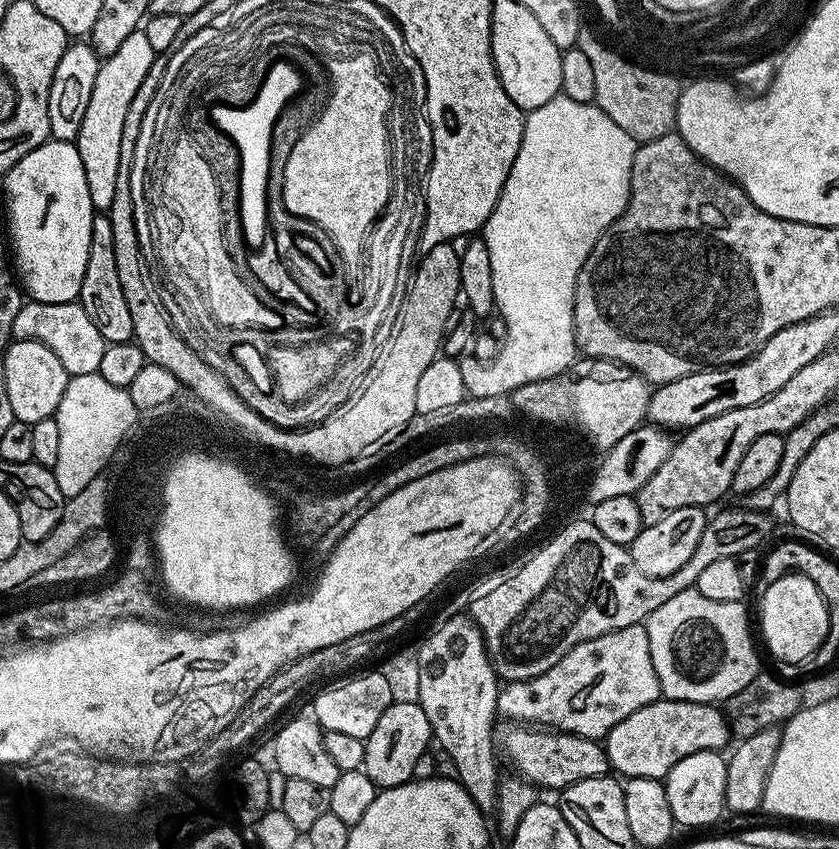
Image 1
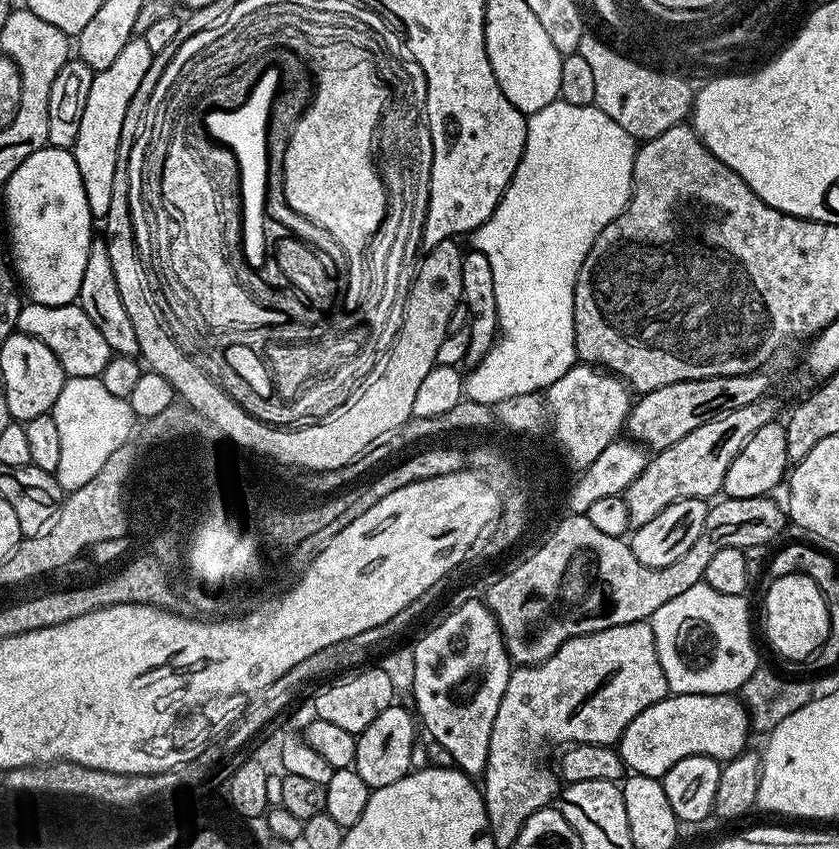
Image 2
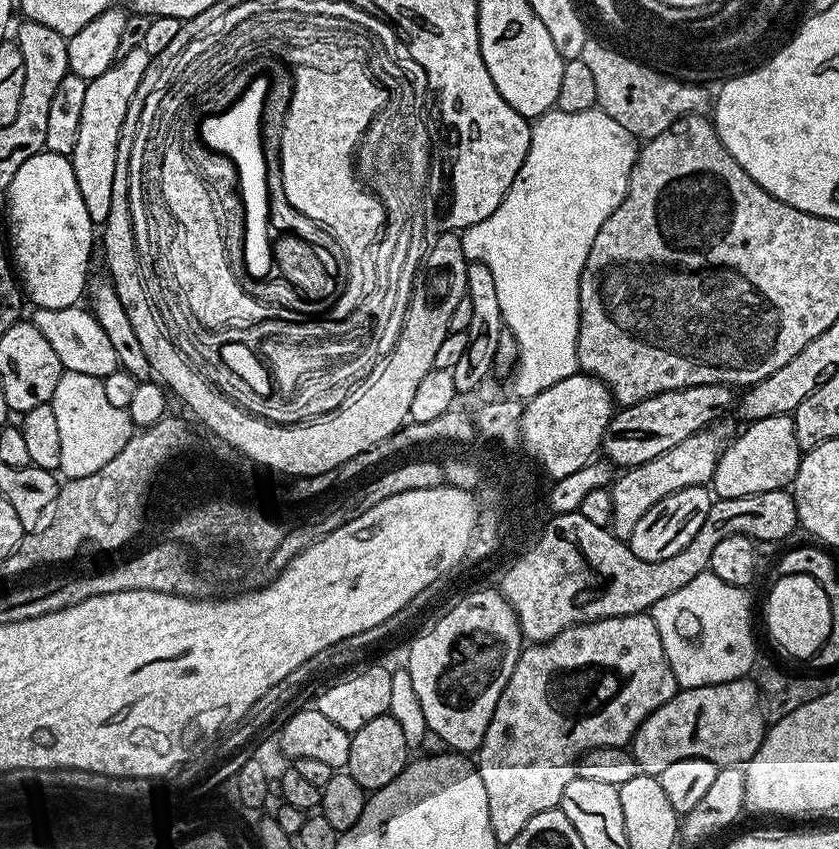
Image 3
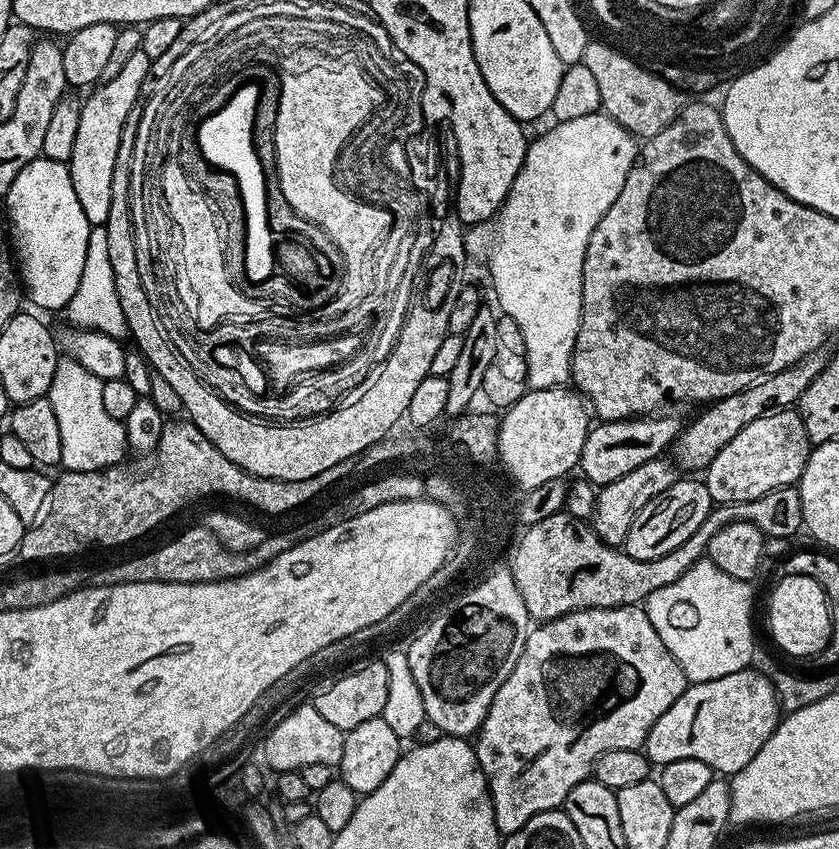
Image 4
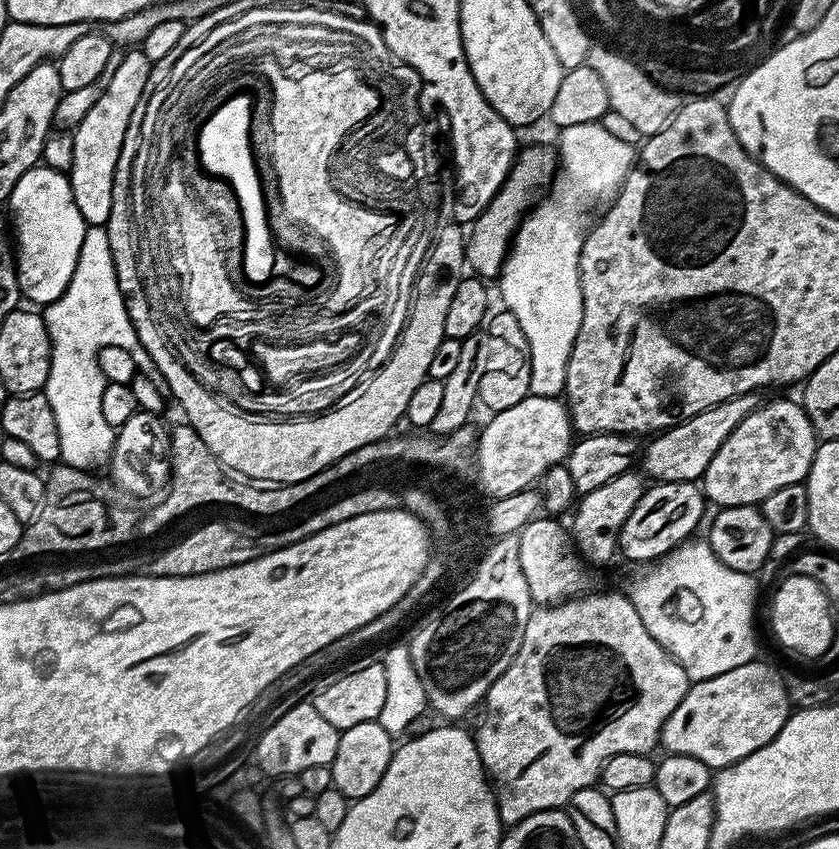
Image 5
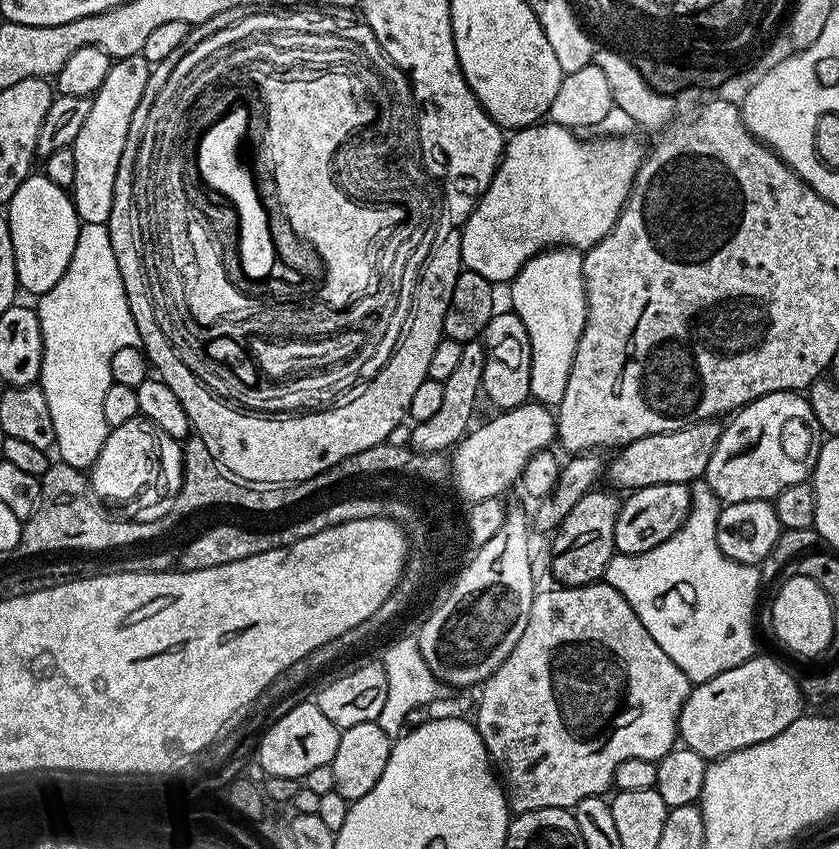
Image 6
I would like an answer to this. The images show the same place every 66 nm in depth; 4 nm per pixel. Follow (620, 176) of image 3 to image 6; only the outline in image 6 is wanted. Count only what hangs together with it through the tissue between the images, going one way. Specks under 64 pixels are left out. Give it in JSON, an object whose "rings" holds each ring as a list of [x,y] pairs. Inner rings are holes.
{"rings":[[[567,246],[542,252],[522,266],[510,288],[511,311],[516,312],[525,324],[532,348],[531,395],[545,406],[558,406],[566,394],[570,366],[588,317],[588,303],[584,297],[584,257],[577,249]]]}

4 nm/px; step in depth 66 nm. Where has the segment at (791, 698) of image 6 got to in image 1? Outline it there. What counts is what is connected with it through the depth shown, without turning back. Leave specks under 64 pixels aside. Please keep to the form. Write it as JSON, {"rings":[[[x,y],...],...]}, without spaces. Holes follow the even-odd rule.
{"rings":[[[661,698],[650,706],[642,706],[642,710],[634,710],[630,718],[622,718],[622,722],[618,722],[618,726],[608,732],[603,746],[608,753],[608,762],[613,773],[624,778],[637,776],[659,780],[667,776],[670,769],[682,758],[699,752],[720,752],[724,747],[729,747],[728,740],[730,741],[728,717],[717,705]]]}

